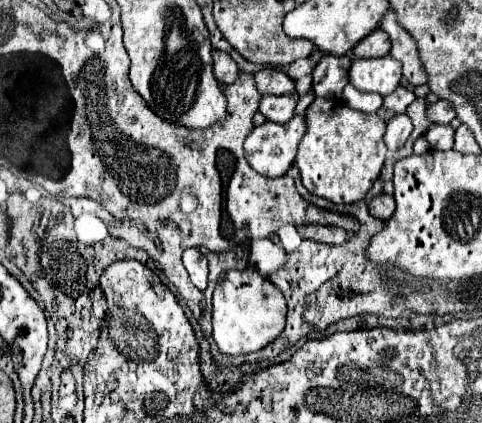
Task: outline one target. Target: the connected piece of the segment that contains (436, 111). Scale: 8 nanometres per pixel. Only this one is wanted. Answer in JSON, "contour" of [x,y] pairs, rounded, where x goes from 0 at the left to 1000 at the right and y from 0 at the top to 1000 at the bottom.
{"contour":[[[909,236],[888,251],[892,288],[938,288],[942,274],[946,274],[946,265],[929,236]]]}

